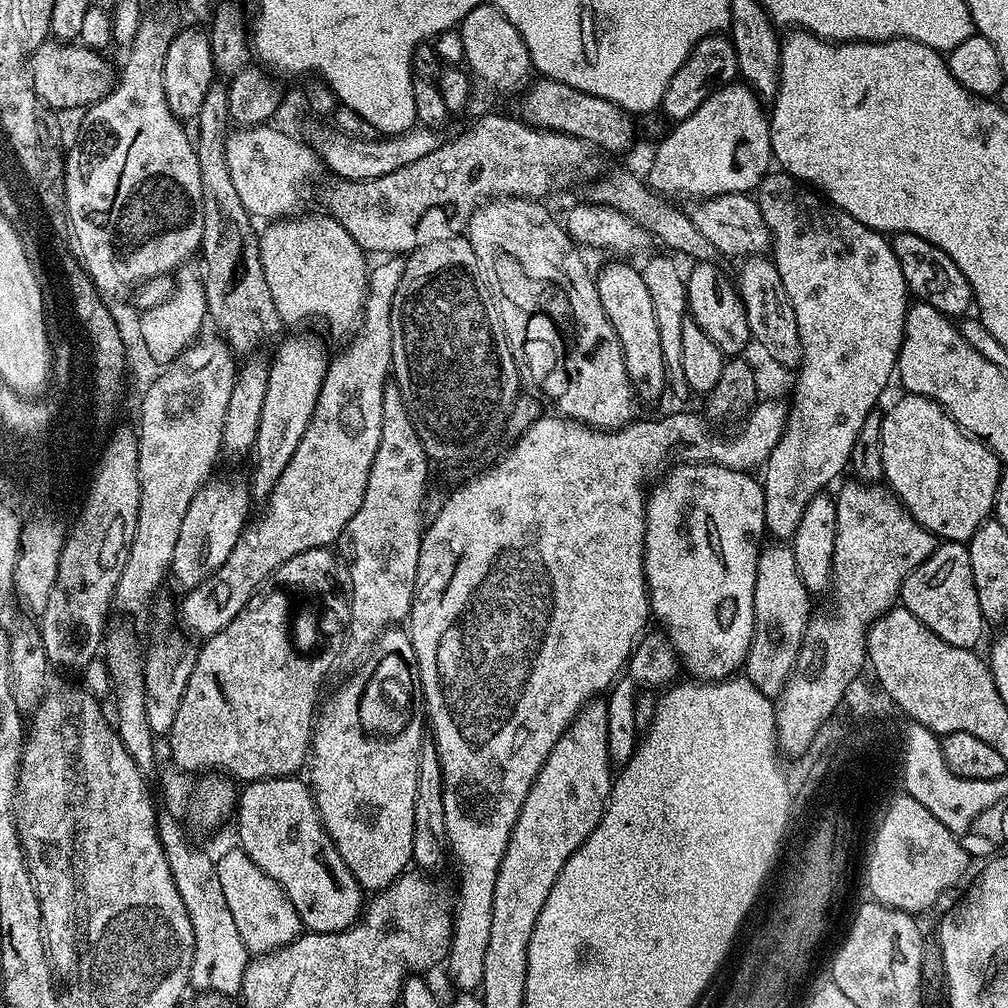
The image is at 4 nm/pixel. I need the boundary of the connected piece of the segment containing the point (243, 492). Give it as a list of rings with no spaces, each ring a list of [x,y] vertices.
[[[209,479],[192,499],[186,510],[186,518],[182,518],[178,542],[174,542],[170,572],[171,575],[176,575],[188,590],[203,585],[223,566],[249,523],[249,485],[240,480],[216,479]]]

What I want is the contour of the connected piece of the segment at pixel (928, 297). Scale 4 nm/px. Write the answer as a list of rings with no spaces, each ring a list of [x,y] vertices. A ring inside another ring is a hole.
[[[898,232],[890,240],[894,254],[902,266],[902,274],[908,283],[908,291],[921,304],[929,304],[949,318],[960,318],[974,304],[972,287],[962,270],[938,246],[931,244],[913,232]]]

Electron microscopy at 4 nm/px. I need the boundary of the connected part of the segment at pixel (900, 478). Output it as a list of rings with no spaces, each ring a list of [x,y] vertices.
[[[904,394],[889,412],[887,410],[883,413],[880,436],[883,479],[887,487],[904,503],[908,513],[927,532],[931,532],[941,541],[971,540],[981,524],[993,515],[996,506],[996,491],[1000,486],[1002,465],[999,458],[992,453],[992,449],[983,440],[969,436],[963,428],[958,427],[939,403],[931,400],[929,396]]]

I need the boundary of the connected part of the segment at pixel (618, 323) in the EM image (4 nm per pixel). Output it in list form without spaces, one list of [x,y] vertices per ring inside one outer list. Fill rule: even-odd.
[[[612,262],[601,270],[600,276],[595,277],[596,289],[600,295],[602,306],[608,315],[608,321],[614,326],[614,330],[620,339],[621,352],[624,355],[625,366],[630,366],[640,376],[650,376],[648,390],[652,390],[652,402],[659,401],[665,395],[668,375],[662,358],[662,338],[658,338],[658,322],[654,318],[654,306],[650,302],[650,290],[646,290],[646,282],[639,267],[631,268],[628,262]]]

